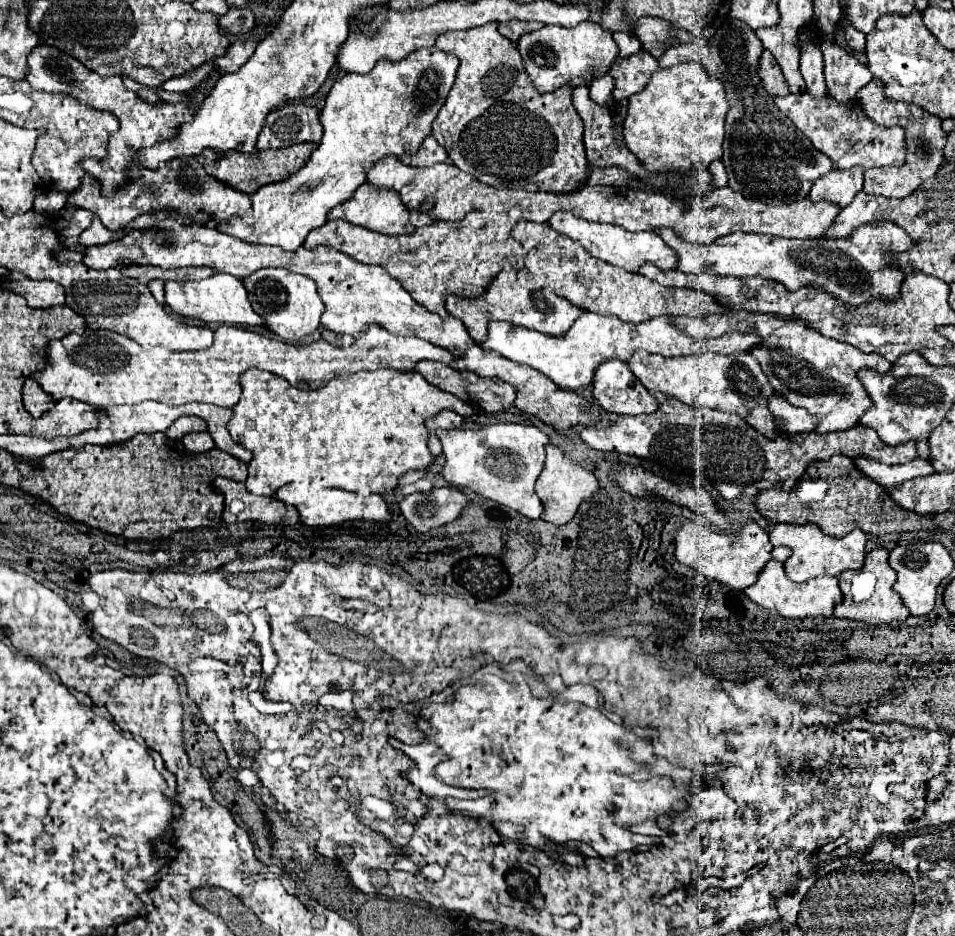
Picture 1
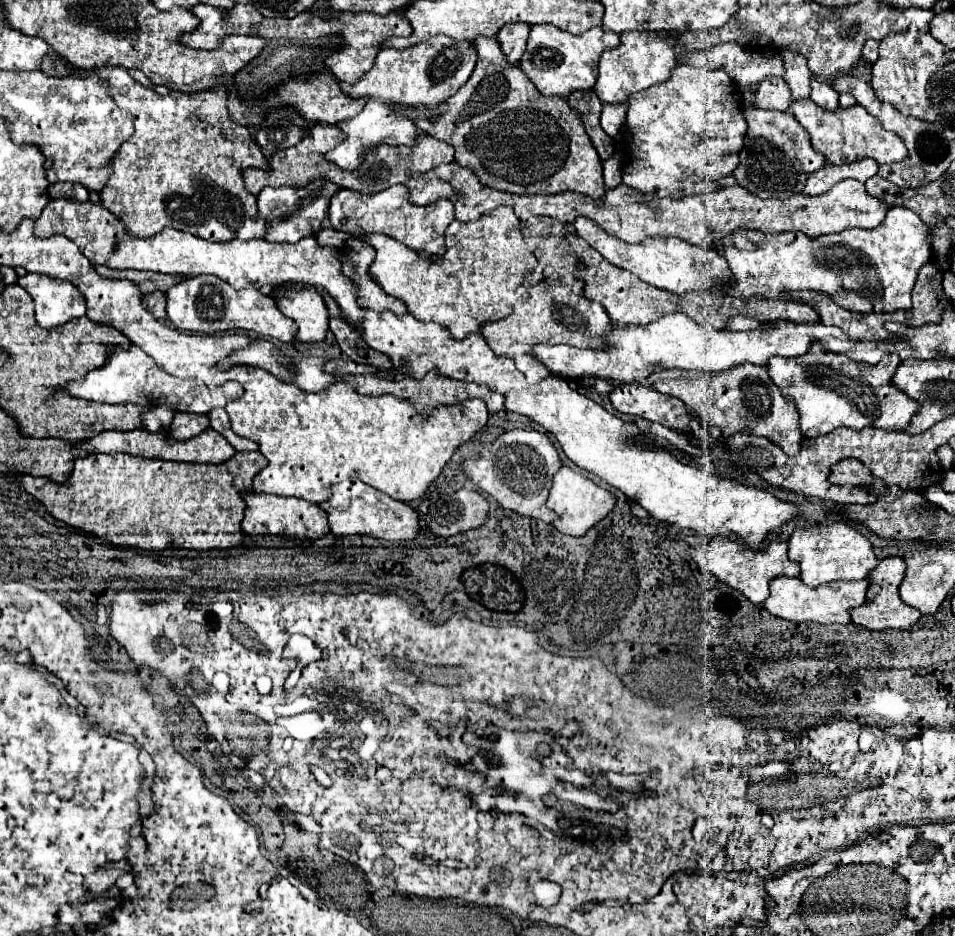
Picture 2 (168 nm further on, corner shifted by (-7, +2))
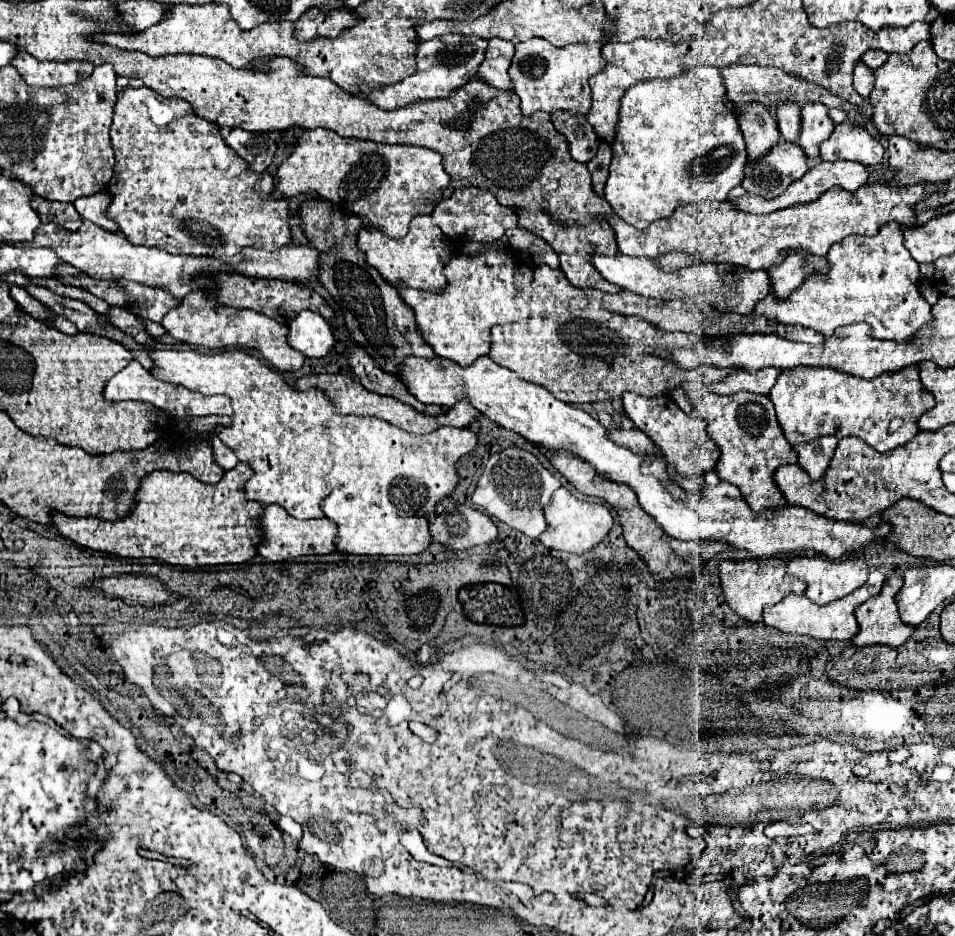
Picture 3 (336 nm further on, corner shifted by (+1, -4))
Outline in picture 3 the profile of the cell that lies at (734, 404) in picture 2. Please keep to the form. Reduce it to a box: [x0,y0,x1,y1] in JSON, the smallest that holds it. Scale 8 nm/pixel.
[687,390,797,510]

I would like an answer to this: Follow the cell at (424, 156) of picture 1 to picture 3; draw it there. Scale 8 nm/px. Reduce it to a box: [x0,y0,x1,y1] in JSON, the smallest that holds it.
[271,128,451,238]

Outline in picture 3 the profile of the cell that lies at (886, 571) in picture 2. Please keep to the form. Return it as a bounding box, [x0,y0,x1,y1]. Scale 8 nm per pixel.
[853,574,913,646]

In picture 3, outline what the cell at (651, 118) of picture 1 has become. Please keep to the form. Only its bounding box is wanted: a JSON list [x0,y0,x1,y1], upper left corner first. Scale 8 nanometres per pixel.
[605,66,747,230]

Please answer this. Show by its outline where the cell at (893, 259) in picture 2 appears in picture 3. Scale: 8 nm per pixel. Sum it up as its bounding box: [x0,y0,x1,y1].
[753,222,933,342]

